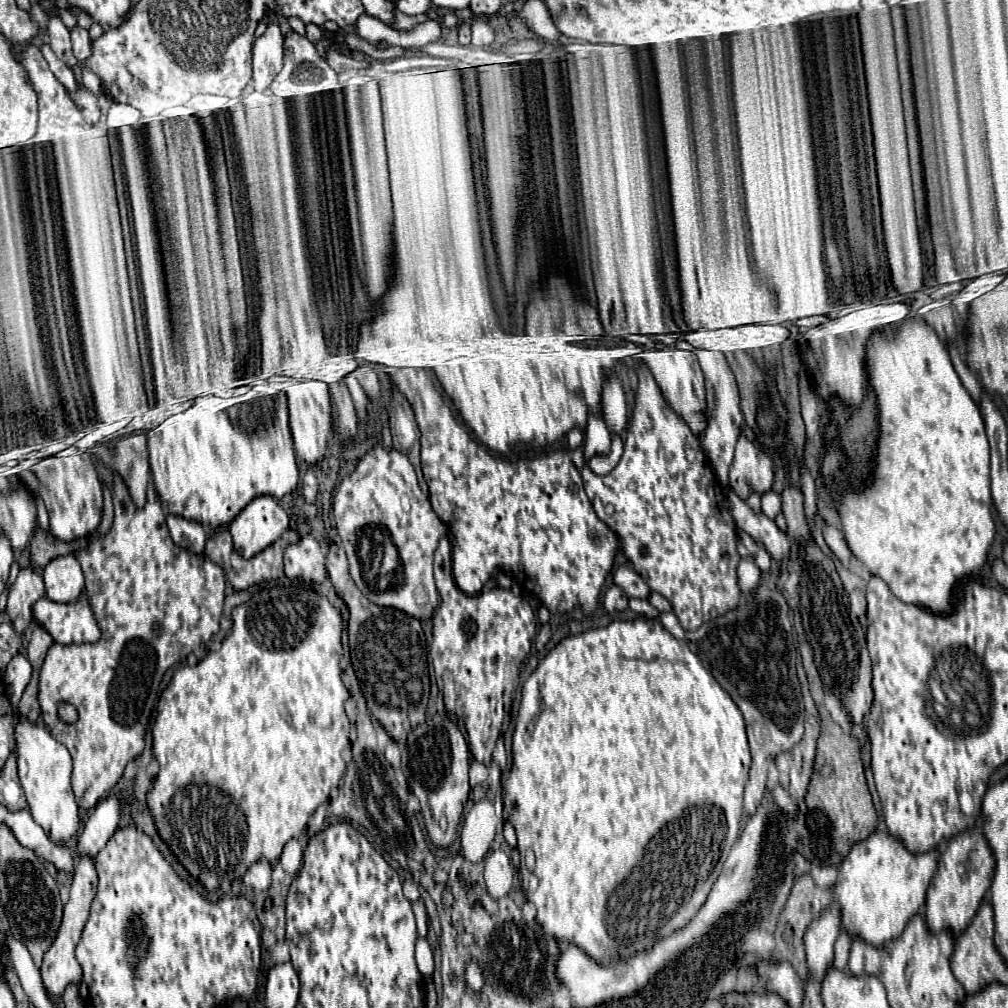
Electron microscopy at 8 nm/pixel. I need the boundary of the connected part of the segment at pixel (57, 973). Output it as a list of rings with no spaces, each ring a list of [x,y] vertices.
[[[81,857],[75,873],[73,873],[73,885],[71,885],[71,897],[63,909],[63,921],[57,933],[57,939],[53,941],[53,945],[49,947],[49,951],[43,957],[43,965],[41,965],[41,979],[45,983],[45,989],[49,995],[61,995],[65,991],[65,987],[69,983],[79,983],[81,981],[81,965],[75,959],[75,947],[79,943],[81,931],[89,919],[89,909],[91,909],[91,901],[95,899],[97,893],[97,871],[93,865],[91,857]]]

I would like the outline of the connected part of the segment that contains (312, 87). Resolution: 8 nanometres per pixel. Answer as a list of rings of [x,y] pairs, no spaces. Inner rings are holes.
[[[289,31],[285,35],[283,49],[285,49],[283,69],[281,69],[281,73],[271,83],[271,89],[275,89],[277,95],[281,95],[285,99],[295,99],[295,97],[313,97],[315,93],[327,93],[331,89],[339,89],[337,73],[317,53],[315,45],[307,37],[295,33],[295,31]]]

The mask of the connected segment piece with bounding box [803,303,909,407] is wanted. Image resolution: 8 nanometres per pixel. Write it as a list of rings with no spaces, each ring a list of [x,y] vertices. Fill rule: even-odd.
[[[889,303],[889,305],[867,305],[859,311],[853,311],[839,319],[829,319],[827,323],[809,329],[803,339],[809,341],[813,355],[809,357],[809,371],[813,373],[819,397],[829,399],[831,395],[841,397],[847,405],[857,407],[865,399],[865,343],[869,335],[887,325],[899,323],[909,315],[907,303]]]

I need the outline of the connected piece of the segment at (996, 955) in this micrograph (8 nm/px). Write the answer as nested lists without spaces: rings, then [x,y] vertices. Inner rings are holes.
[[[983,901],[979,905],[979,911],[971,925],[957,937],[955,953],[951,957],[951,969],[969,995],[977,993],[989,983],[1001,981],[1001,953],[993,943],[993,907],[989,901]]]

